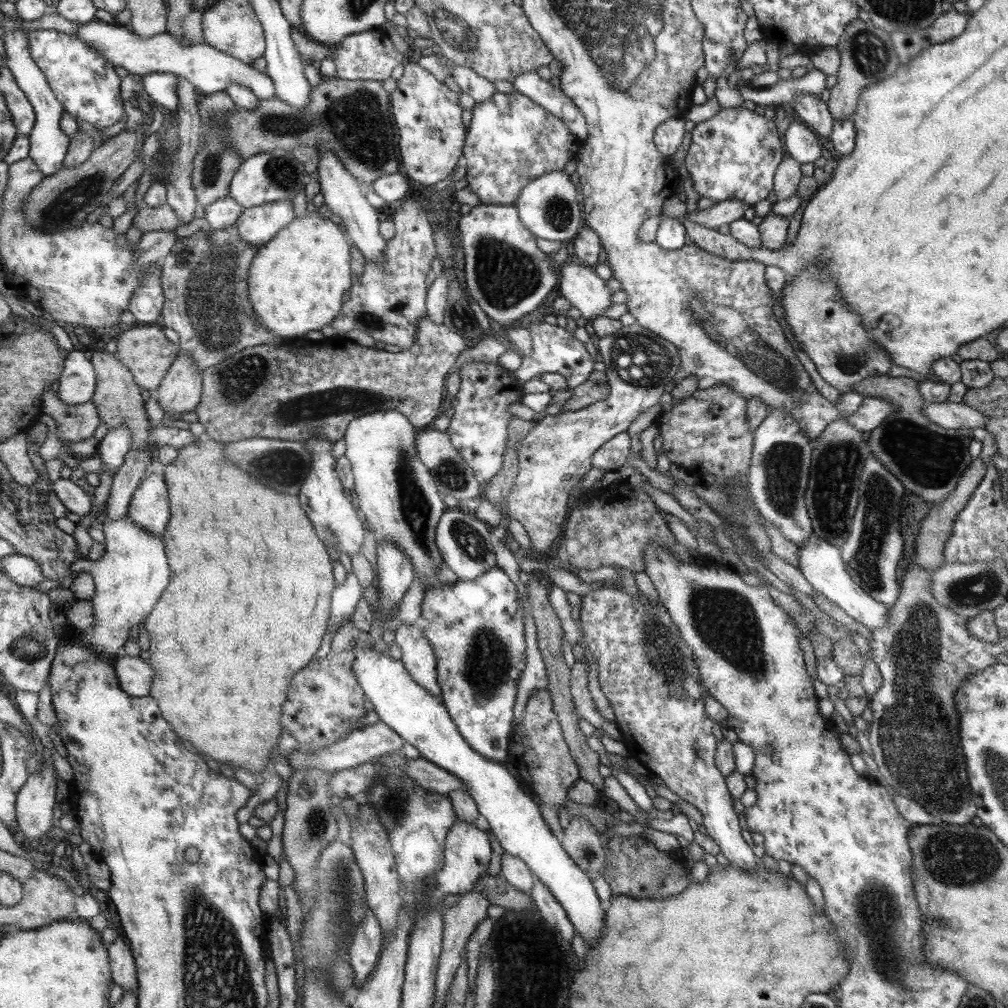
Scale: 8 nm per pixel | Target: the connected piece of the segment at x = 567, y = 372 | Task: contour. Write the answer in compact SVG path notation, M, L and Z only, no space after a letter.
M546 321L531 322L530 336L532 337L532 349L529 355L522 358L520 367L515 370L513 376L522 384L532 380L534 376L544 373L556 373L562 375L568 388L576 388L585 383L586 379L594 372L594 360L582 346L582 342L574 338L570 332L566 332L560 326L548 324Z

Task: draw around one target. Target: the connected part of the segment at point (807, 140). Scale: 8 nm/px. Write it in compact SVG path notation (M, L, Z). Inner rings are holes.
M794 121L784 133L785 150L798 164L812 164L822 156L822 145L817 134L805 124Z

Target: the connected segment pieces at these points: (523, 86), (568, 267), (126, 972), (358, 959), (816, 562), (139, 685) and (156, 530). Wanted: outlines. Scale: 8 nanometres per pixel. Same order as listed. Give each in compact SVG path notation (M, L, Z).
M526 72L516 77L512 81L512 86L518 93L530 97L530 100L536 101L542 108L549 110L554 117L561 118L562 122L573 131L574 136L583 142L589 136L586 128L587 121L572 99L561 89L554 88L549 81L540 78L538 72Z
M566 261L560 267L559 290L571 306L578 308L581 316L595 319L612 305L612 292L607 280L596 274L592 267L576 266L576 262Z
M118 933L116 941L111 945L110 950L115 982L123 987L125 991L129 990L137 994L139 982L132 947L128 946L124 936Z
M367 905L366 910L365 919L357 926L353 937L349 940L349 960L353 971L356 972L356 988L365 983L374 972L382 957L384 943L380 920Z
M821 537L806 540L806 544L800 544L801 565L799 570L806 580L812 584L812 589L824 595L830 602L840 607L848 616L864 624L866 628L881 629L887 625L889 619L889 609L886 605L878 603L871 598L855 581L852 574L848 572L844 558L841 556L841 548L822 541Z
M146 655L122 656L117 672L122 688L132 696L146 696L151 691L153 669Z
M152 473L143 477L140 486L134 491L129 515L134 524L146 529L152 536L162 538L172 518L165 475Z

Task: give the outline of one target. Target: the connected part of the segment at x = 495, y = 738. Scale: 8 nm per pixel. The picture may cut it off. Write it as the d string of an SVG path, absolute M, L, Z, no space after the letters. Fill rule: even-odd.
M499 567L488 570L476 580L457 579L454 584L436 584L434 589L425 592L421 607L423 631L436 655L440 698L469 744L482 756L497 760L498 763L506 762L508 758L516 684L518 674L526 668L527 646L524 642L522 615L523 607L517 588Z

